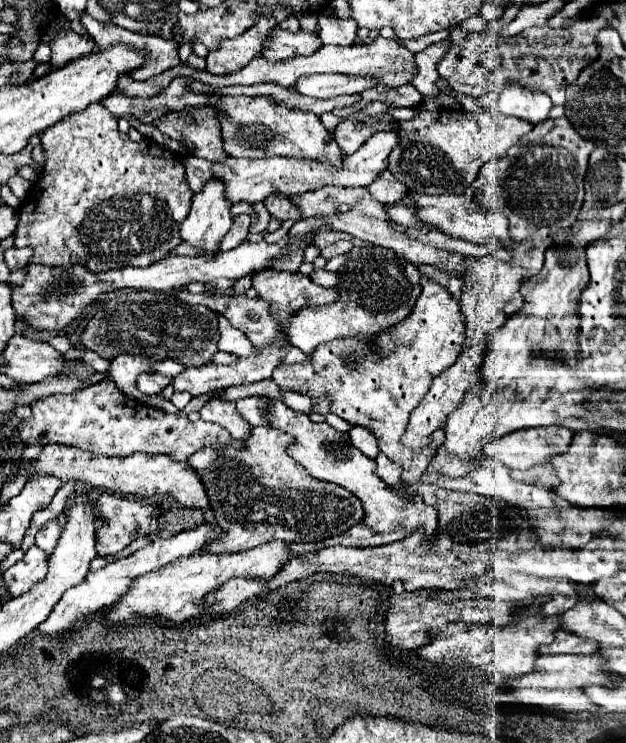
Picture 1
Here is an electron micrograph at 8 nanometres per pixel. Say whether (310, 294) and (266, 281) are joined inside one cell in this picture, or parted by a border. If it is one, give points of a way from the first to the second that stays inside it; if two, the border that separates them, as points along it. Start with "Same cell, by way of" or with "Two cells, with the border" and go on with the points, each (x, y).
Same cell, by way of (288, 285)

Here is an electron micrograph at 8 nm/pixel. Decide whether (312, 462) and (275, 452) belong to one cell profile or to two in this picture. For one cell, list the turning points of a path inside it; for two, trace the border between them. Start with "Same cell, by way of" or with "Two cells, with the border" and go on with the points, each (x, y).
Two cells, with the border (252, 427), (269, 425), (291, 435), (293, 439), (292, 444), (286, 447), (286, 451), (291, 458), (299, 462), (311, 476), (342, 486), (356, 496)

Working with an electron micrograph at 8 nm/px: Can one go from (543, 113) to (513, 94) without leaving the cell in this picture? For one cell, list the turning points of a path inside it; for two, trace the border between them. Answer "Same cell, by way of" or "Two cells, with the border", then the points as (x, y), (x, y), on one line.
Same cell, by way of (529, 101)

